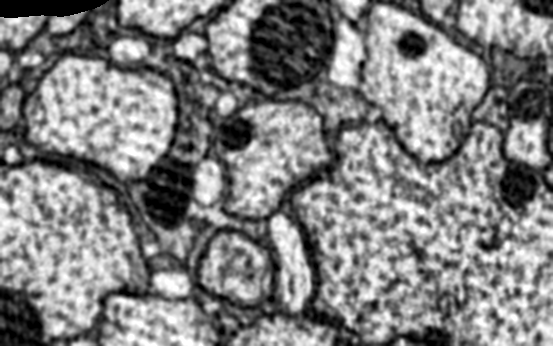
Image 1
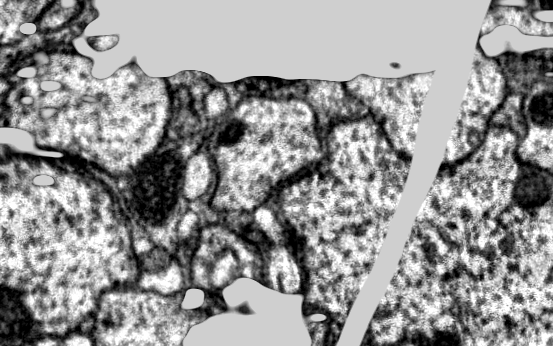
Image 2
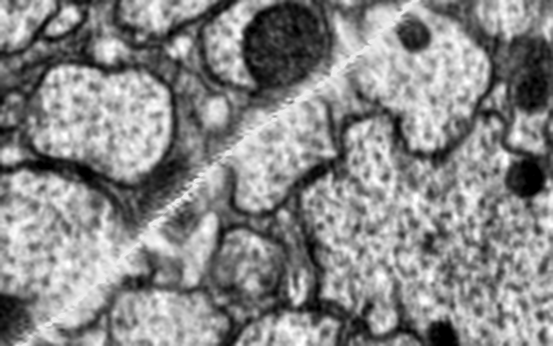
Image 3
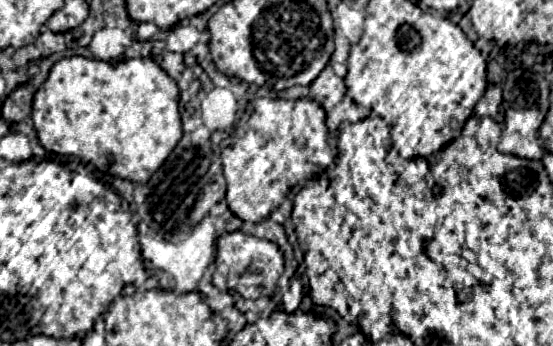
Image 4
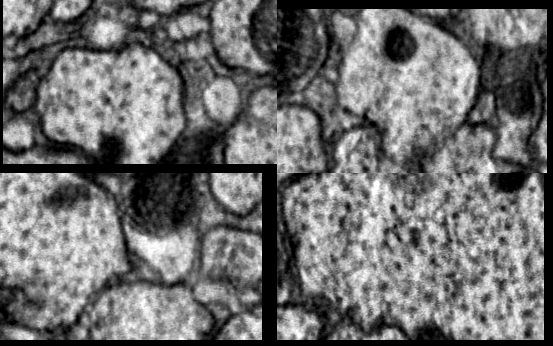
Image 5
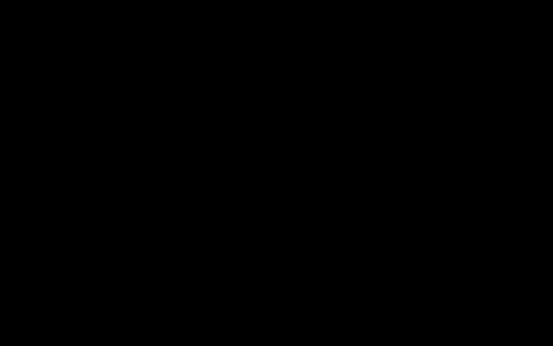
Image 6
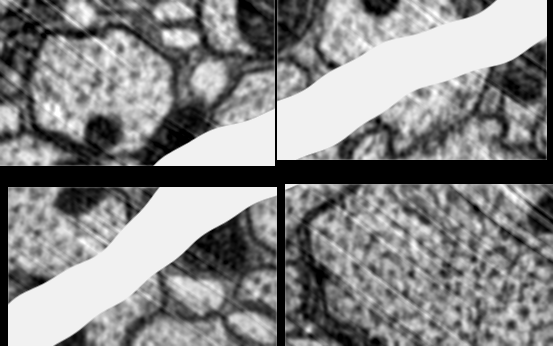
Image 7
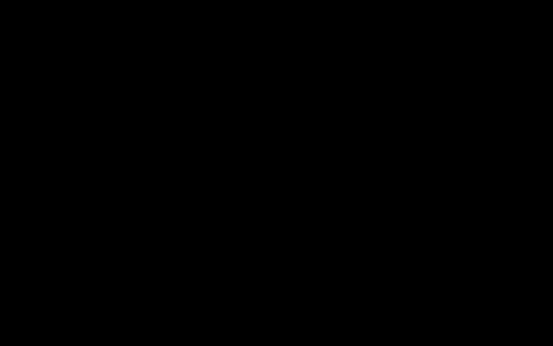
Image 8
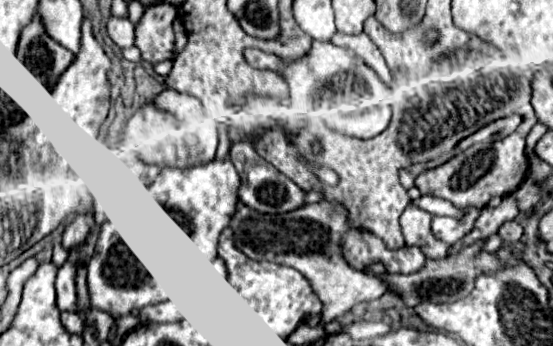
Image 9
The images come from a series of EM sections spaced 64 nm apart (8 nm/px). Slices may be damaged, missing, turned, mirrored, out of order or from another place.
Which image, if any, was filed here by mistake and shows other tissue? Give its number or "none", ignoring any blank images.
9

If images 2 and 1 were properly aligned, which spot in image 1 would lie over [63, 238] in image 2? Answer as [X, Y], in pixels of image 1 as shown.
[66, 239]

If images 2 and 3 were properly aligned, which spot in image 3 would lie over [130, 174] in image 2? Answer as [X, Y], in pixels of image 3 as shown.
[137, 184]

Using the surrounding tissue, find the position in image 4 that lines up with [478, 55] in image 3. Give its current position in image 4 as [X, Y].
[473, 60]

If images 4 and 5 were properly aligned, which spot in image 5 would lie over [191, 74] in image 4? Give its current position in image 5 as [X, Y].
[193, 64]

